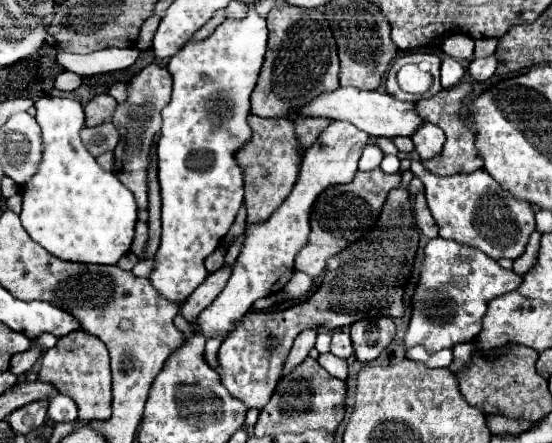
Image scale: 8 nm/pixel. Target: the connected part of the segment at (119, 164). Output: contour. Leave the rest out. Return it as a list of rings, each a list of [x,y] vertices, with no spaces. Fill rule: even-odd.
[[[152,62],[128,82],[128,98],[126,102],[116,106],[116,112],[112,118],[114,126],[120,132],[120,142],[114,150],[114,156],[116,156],[114,174],[134,194],[142,210],[148,208],[148,150],[152,150],[156,134],[160,132],[160,126],[162,126],[160,112],[170,102],[170,92],[172,92],[170,72],[166,70],[166,66]]]

